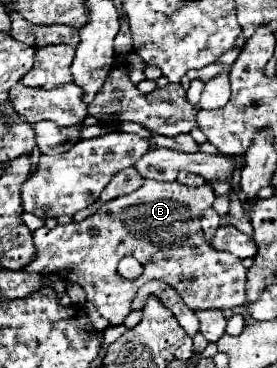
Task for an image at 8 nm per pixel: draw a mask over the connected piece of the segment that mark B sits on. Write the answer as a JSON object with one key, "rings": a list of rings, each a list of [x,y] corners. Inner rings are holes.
{"rings":[[[145,181],[137,191],[129,195],[121,195],[97,209],[91,217],[87,217],[81,223],[71,223],[71,225],[57,225],[55,229],[41,227],[33,233],[33,241],[37,247],[37,259],[29,265],[27,271],[55,271],[63,281],[67,283],[77,283],[85,289],[87,301],[97,307],[97,311],[109,319],[111,325],[121,325],[125,317],[133,311],[131,301],[135,299],[137,291],[141,285],[145,285],[151,279],[159,279],[173,287],[185,305],[191,311],[201,311],[201,309],[235,309],[239,305],[245,305],[245,267],[239,257],[233,257],[233,253],[219,253],[215,251],[207,241],[205,235],[201,233],[199,225],[199,215],[203,209],[211,207],[215,199],[215,193],[211,187],[185,187],[181,183],[167,183],[167,181]],[[133,255],[137,261],[143,265],[143,275],[137,279],[123,279],[117,275],[117,263]]]}

